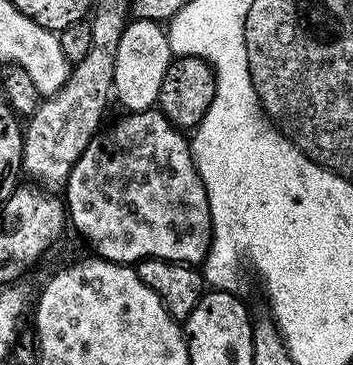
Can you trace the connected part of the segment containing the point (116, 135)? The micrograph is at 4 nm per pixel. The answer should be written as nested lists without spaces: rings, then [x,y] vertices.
[[[158,107],[146,108],[140,112],[127,112],[123,114],[120,120],[115,120],[111,125],[109,124],[96,132],[95,137],[89,142],[89,146],[85,146],[81,158],[77,158],[71,173],[67,175],[65,216],[70,227],[72,224],[95,247],[94,255],[96,257],[111,260],[114,264],[131,266],[140,260],[148,260],[152,256],[153,258],[172,260],[192,266],[202,265],[204,258],[207,256],[207,248],[211,245],[211,207],[209,206],[209,198],[203,185],[203,179],[195,165],[195,159],[191,157],[191,145],[188,137],[180,129],[174,128],[169,122],[169,118],[165,118],[165,114],[160,112]]]

